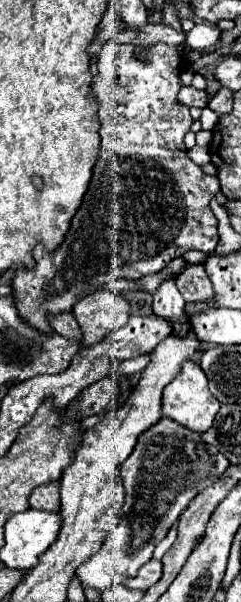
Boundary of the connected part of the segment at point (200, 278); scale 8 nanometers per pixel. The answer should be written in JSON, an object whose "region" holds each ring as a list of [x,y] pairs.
{"region":[[[189,264],[175,280],[181,296],[185,302],[205,302],[213,300],[215,292],[211,286],[211,280],[205,274],[203,264]]]}

